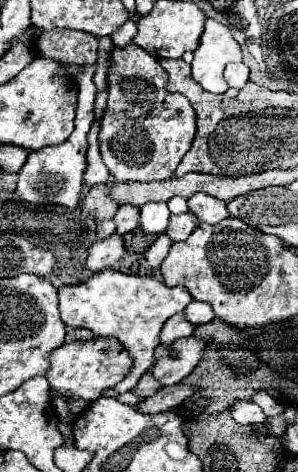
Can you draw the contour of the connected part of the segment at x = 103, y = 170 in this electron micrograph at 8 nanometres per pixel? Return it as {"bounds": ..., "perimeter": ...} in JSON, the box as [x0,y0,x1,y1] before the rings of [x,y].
{"bounds":[84,123,110,187],"perimeter":[[[93,123],[93,127],[91,127],[91,131],[89,131],[87,136],[89,147],[86,154],[87,168],[84,173],[84,182],[90,187],[101,182],[106,182],[110,176],[110,172],[104,165],[100,155],[98,134],[99,129]]]}

